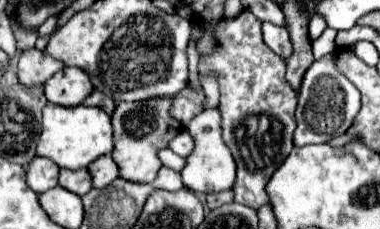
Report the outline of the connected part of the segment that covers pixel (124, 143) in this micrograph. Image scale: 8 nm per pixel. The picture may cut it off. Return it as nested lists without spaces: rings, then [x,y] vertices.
[[[152,97],[136,103],[118,103],[112,113],[114,127],[114,151],[112,157],[120,167],[120,177],[128,181],[154,181],[158,169],[162,167],[158,151],[168,147],[168,143],[182,131],[182,123],[170,115],[174,97]]]

